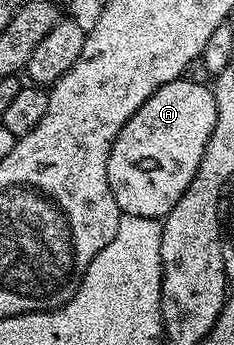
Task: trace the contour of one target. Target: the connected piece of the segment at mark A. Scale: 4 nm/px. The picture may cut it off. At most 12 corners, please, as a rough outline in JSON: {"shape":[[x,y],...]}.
{"shape":[[167,82],[107,158],[124,215],[161,220],[199,170],[212,87]]}

